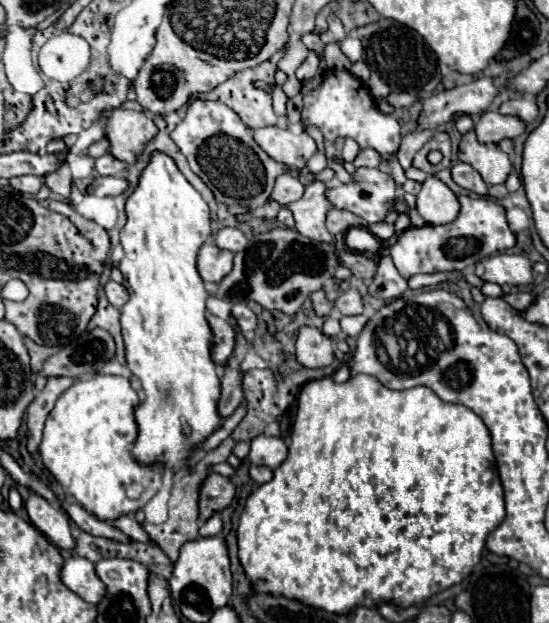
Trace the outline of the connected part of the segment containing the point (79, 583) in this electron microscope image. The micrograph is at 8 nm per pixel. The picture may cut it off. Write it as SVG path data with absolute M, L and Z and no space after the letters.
M76 554L64 560L60 578L72 592L76 592L82 600L92 604L98 604L106 592L106 586L100 582L100 578L94 572L94 564Z

